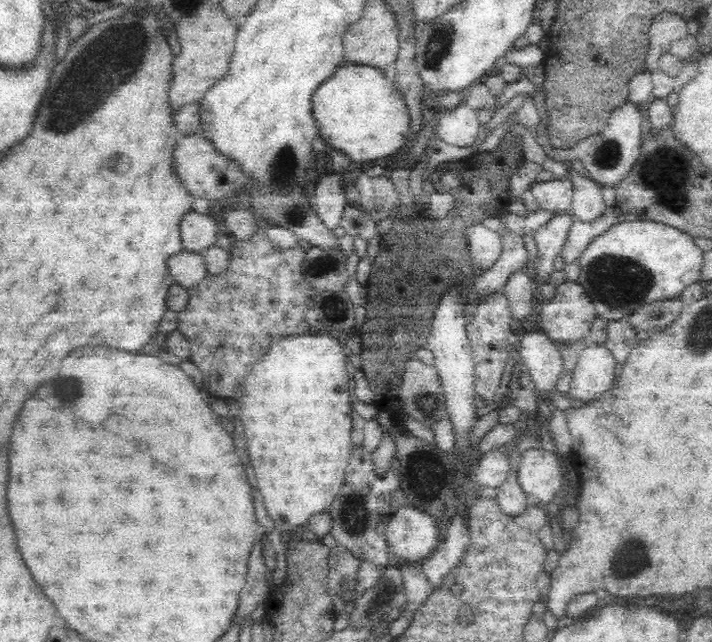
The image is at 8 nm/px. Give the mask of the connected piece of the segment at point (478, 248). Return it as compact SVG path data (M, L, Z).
M469 224L462 236L474 269L486 269L500 256L501 242L496 231L482 224Z

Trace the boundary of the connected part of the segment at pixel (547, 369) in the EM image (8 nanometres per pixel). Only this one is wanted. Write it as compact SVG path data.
M538 332L522 334L517 341L516 357L526 366L535 393L554 390L562 361L550 340Z

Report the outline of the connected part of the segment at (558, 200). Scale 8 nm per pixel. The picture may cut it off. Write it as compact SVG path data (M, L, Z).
M536 180L532 183L530 209L565 211L570 208L571 186L568 180Z

